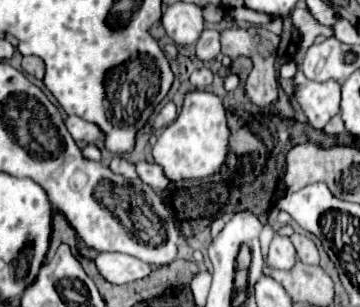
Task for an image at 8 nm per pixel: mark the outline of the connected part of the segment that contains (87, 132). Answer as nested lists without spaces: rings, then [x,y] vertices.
[[[68,116],[66,120],[68,120],[66,122],[68,132],[72,134],[72,138],[76,142],[82,142],[84,140],[86,144],[94,144],[102,136],[100,128],[96,128],[96,124],[92,124],[92,122],[86,122],[86,120],[78,118],[78,116]]]

